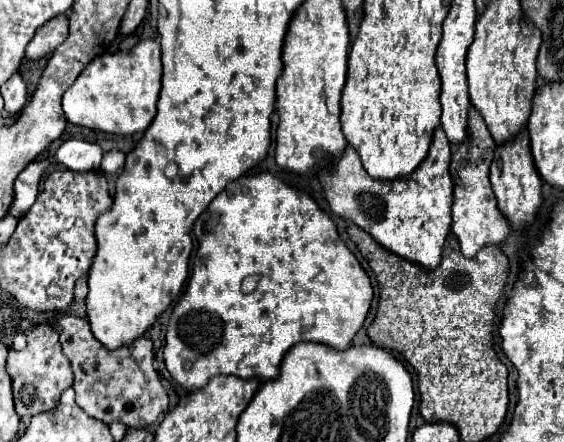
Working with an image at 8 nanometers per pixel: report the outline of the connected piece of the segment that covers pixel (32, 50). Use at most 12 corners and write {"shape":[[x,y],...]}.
{"shape":[[67,16],[45,22],[27,48],[29,60],[67,40]]}

